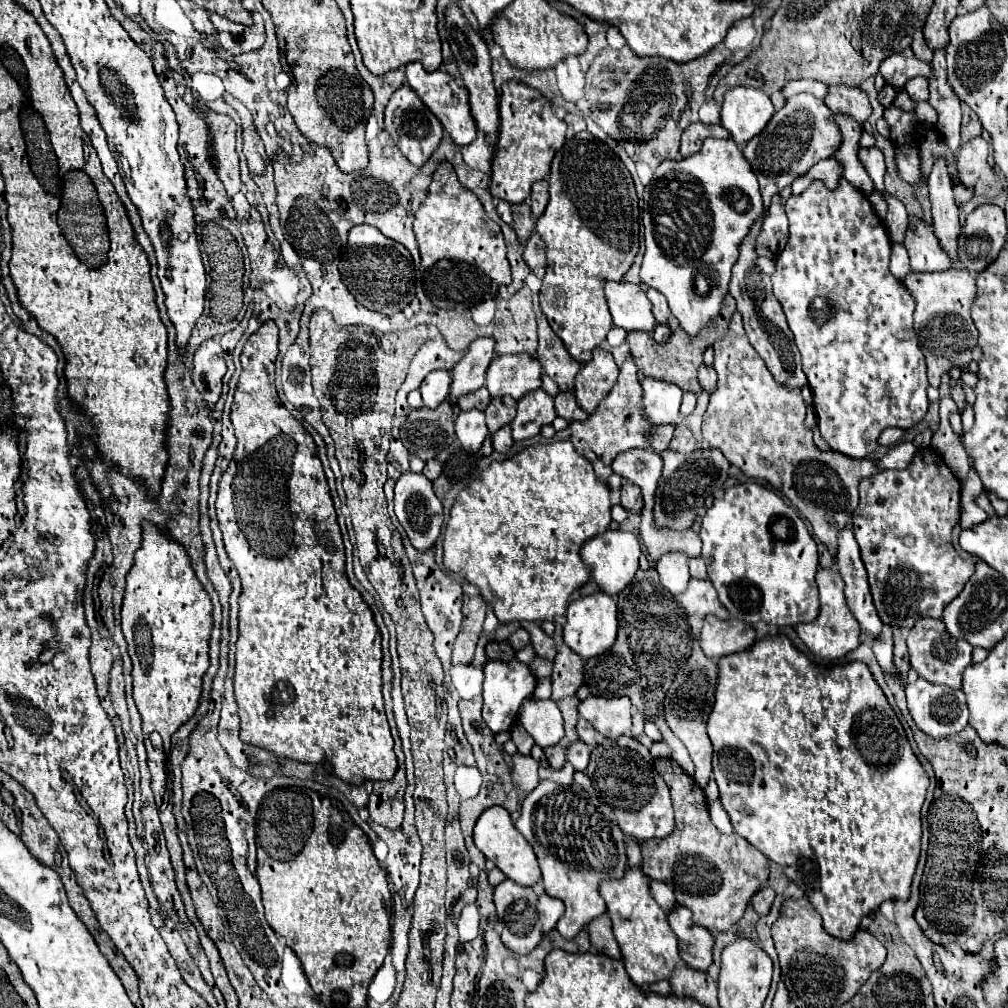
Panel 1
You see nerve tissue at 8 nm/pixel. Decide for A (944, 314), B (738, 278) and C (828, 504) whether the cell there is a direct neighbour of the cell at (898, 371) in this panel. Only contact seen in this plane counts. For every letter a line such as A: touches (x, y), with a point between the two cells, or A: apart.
A: touches (916, 333)
B: touches (789, 329)
C: touches (846, 454)

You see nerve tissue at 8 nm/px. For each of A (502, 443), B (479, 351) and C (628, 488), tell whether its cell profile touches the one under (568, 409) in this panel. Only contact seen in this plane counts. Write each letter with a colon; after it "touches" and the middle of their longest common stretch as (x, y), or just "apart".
A: apart
B: apart
C: apart

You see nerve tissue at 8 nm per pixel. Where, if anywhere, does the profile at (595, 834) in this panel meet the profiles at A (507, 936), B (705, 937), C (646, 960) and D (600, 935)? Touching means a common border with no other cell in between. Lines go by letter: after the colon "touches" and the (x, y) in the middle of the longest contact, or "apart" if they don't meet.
A: touches (563, 906)
B: apart
C: touches (600, 893)
D: touches (594, 918)

